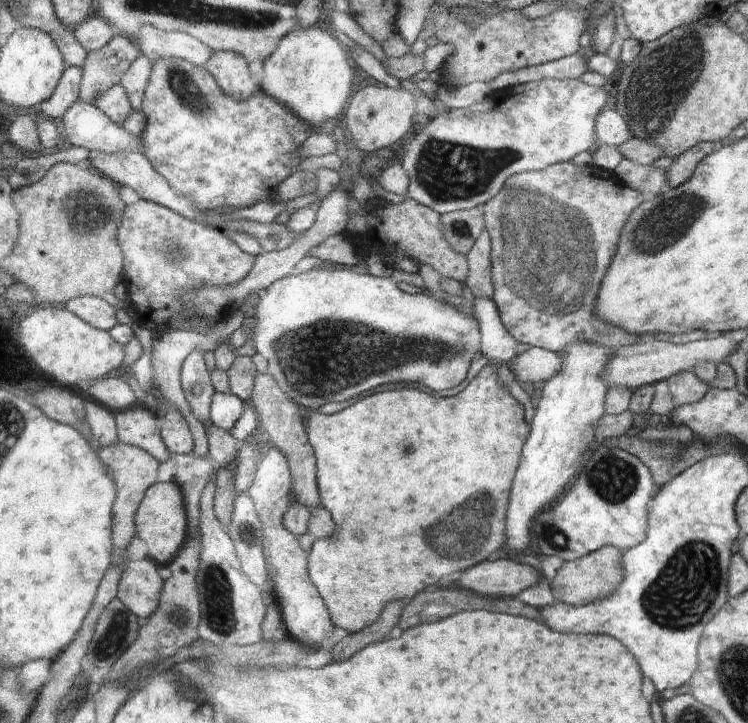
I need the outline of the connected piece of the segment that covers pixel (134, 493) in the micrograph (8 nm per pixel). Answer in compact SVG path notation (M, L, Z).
M120 443L101 448L100 459L107 467L108 475L115 479L118 497L112 506L112 529L111 529L111 568L117 566L126 557L126 548L134 539L134 518L139 503L143 501L143 495L156 483L158 462L151 455L144 453L138 448Z

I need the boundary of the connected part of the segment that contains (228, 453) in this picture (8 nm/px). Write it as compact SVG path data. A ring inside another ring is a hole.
M212 424L207 425L205 430L209 443L208 458L214 466L217 469L222 469L234 463L240 448L237 441L229 433Z

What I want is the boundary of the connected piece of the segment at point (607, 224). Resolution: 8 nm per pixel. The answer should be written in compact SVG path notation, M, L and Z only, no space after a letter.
M567 161L540 171L516 174L504 184L499 194L484 204L486 230L491 241L492 300L503 328L514 341L556 353L579 341L620 349L641 340L639 335L598 318L594 314L594 304L600 280L617 252L622 230L630 214L643 203L643 195L626 187L614 172L592 165L575 166Z

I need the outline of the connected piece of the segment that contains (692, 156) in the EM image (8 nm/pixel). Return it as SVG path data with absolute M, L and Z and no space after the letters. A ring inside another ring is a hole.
M705 141L696 145L693 149L688 149L687 153L683 153L674 159L672 165L666 170L669 182L668 187L681 186L688 181L698 167L698 164L712 152L721 148L720 143L710 143Z

